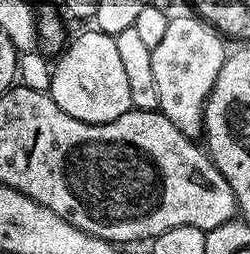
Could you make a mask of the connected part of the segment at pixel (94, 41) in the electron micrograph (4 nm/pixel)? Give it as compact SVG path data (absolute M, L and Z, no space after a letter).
M98 29L83 31L64 46L51 67L51 100L69 117L86 123L104 123L132 110L129 81L121 56L117 54L115 36Z

